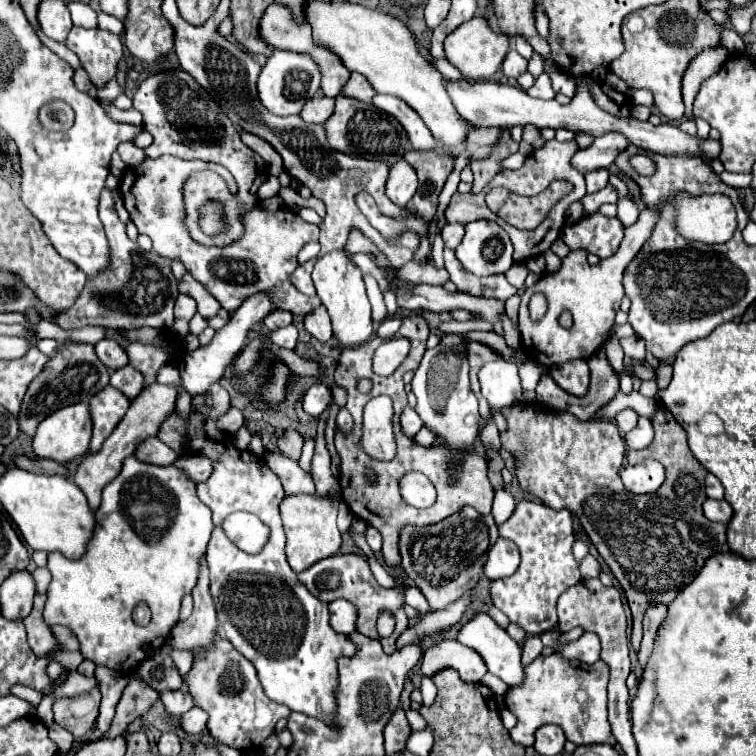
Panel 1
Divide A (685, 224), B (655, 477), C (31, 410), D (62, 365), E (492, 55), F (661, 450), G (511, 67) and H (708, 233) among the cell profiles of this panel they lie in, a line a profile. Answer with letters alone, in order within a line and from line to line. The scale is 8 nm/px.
A H
B
C D
E
F
G

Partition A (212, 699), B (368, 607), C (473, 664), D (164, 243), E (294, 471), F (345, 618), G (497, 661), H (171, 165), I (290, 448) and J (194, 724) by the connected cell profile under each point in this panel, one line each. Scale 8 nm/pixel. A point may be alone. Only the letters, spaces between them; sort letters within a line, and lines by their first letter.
A
B
C
D H
E
F
G
I
J

